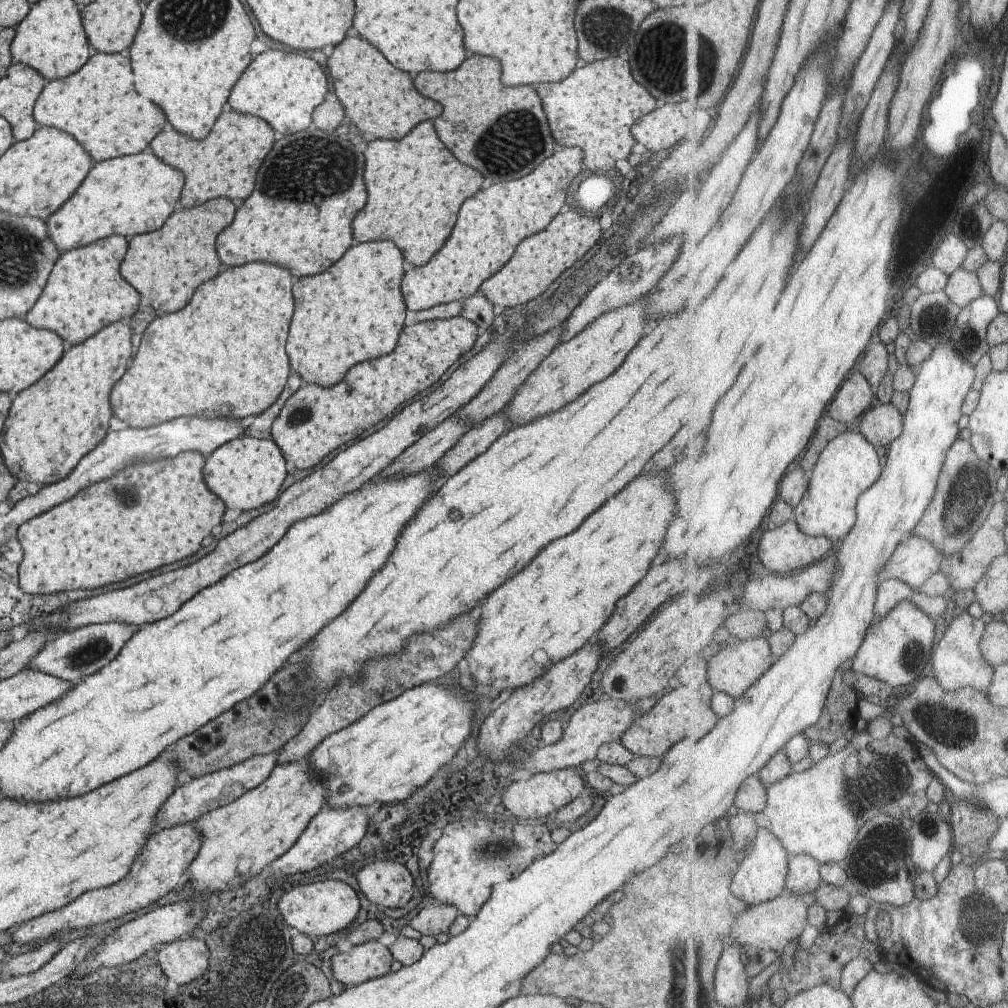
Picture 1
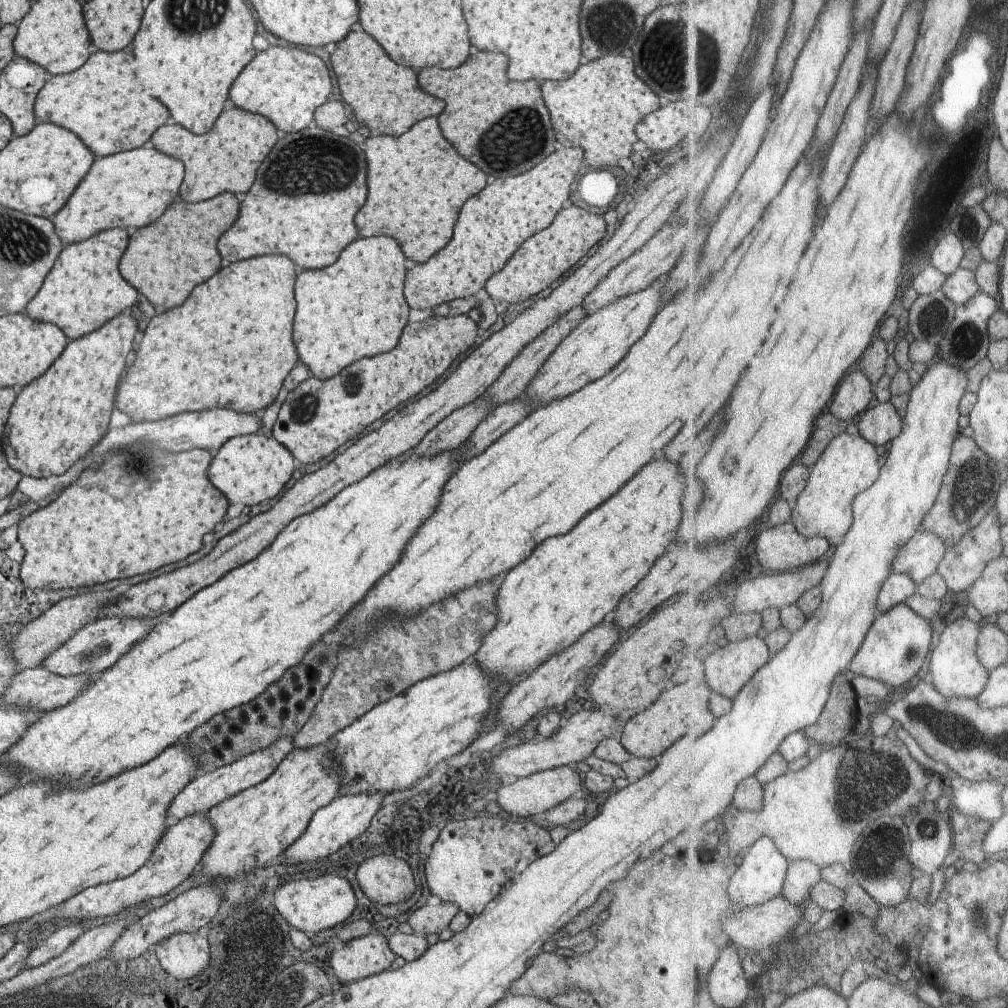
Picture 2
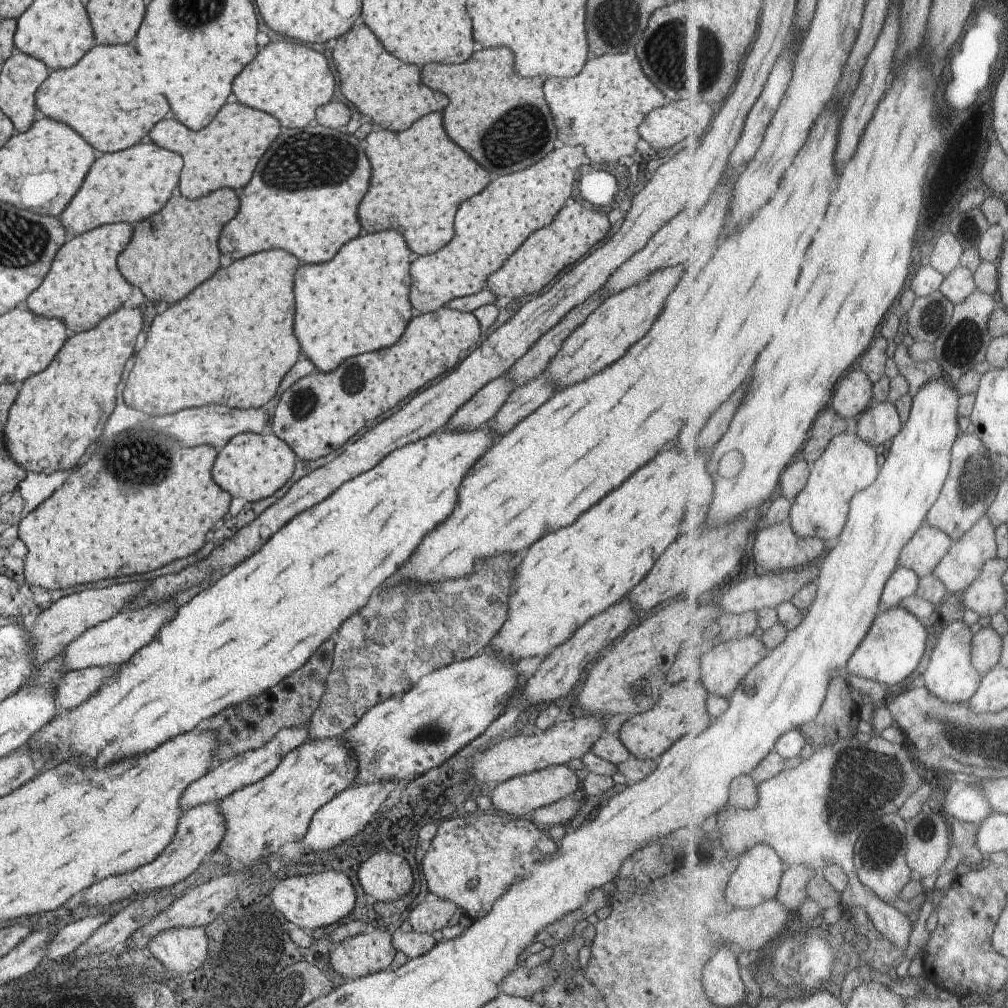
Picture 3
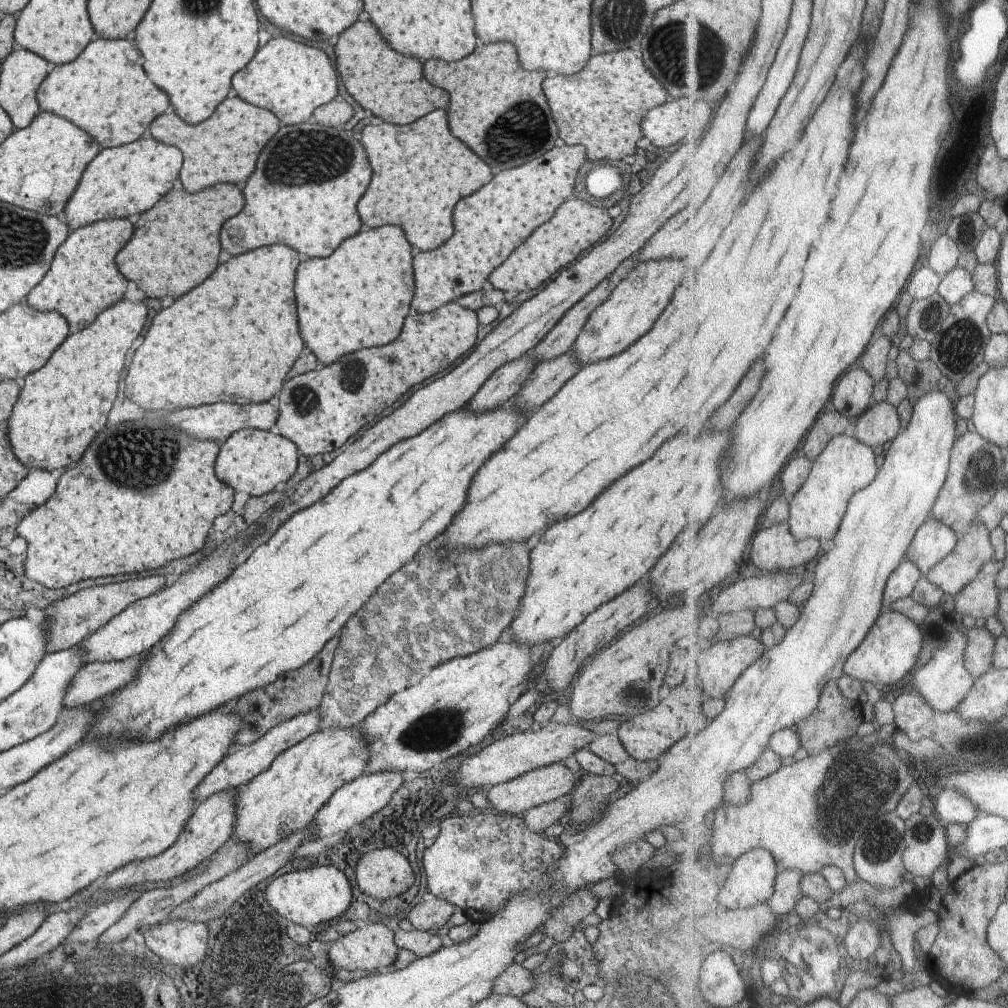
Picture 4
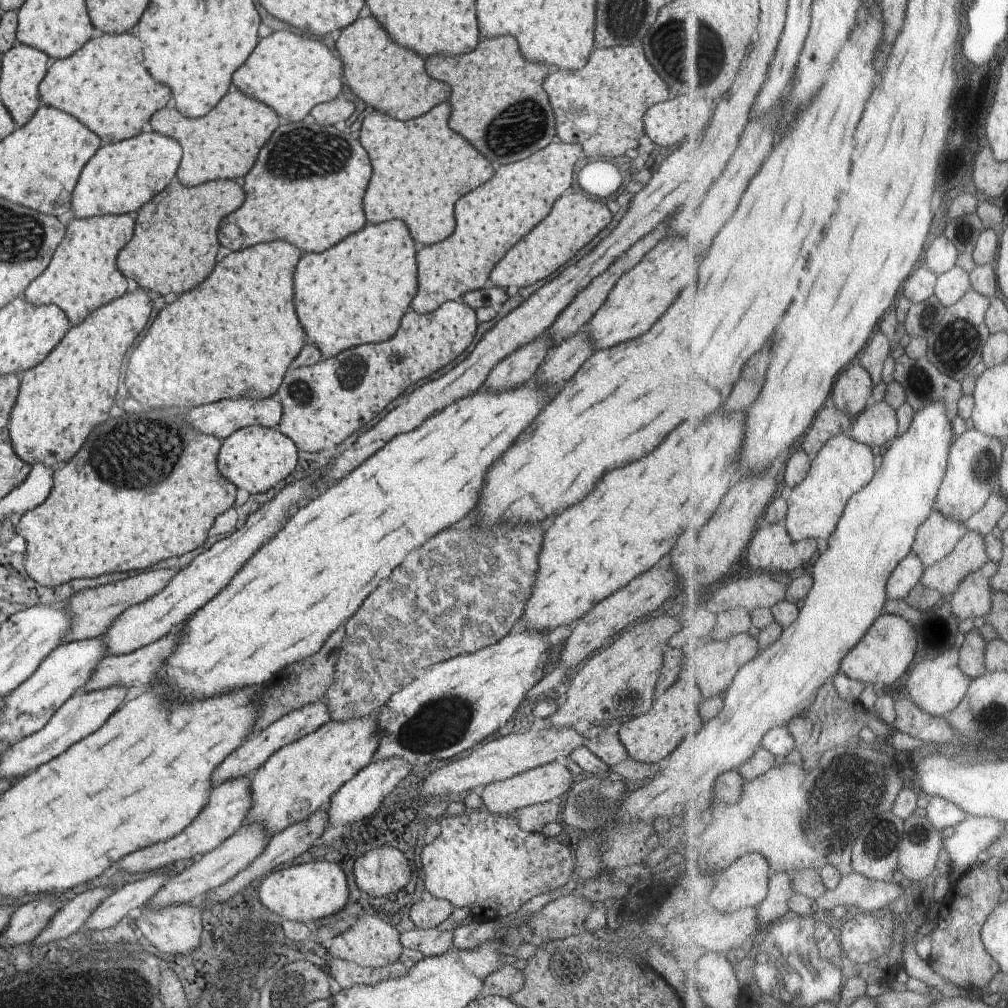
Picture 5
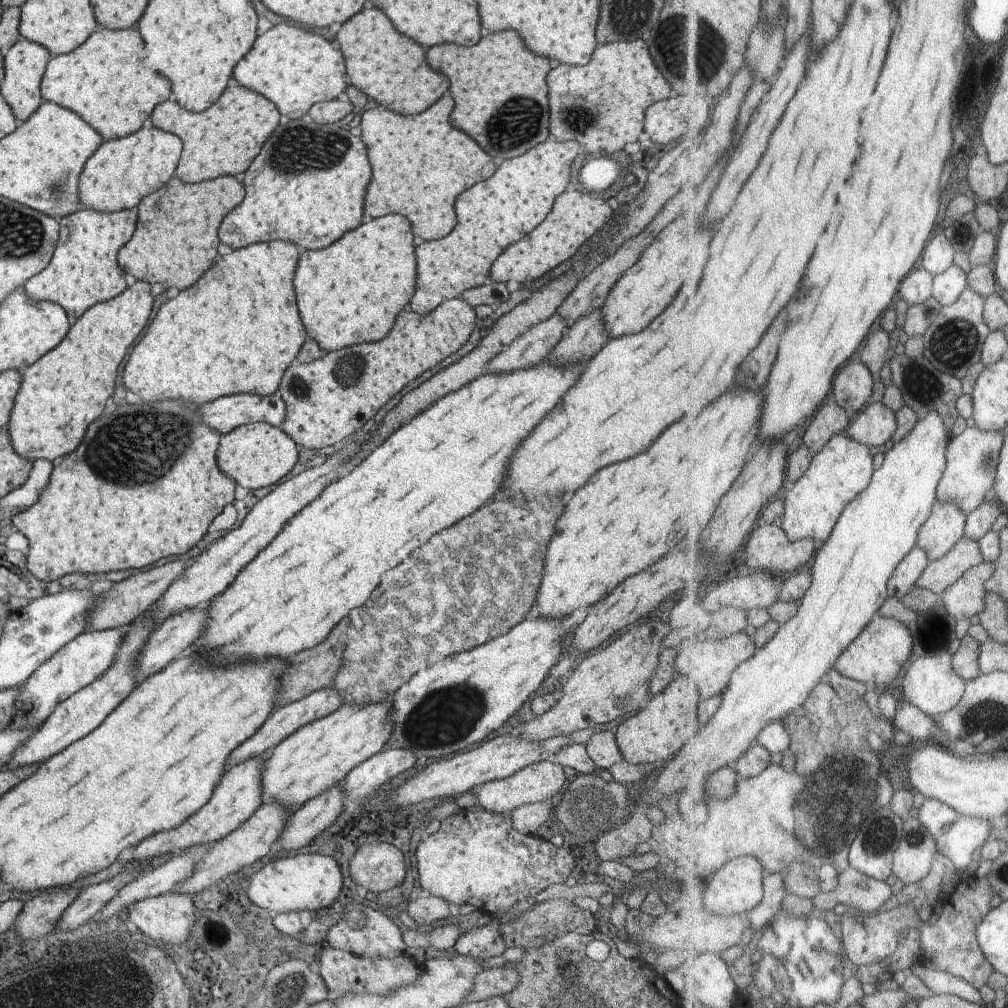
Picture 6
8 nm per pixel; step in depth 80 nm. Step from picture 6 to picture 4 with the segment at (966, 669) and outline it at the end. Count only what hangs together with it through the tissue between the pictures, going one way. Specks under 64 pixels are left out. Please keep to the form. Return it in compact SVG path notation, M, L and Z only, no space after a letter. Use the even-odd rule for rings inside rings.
M987 626L968 629L967 638L966 665L979 678L995 666L998 638Z

